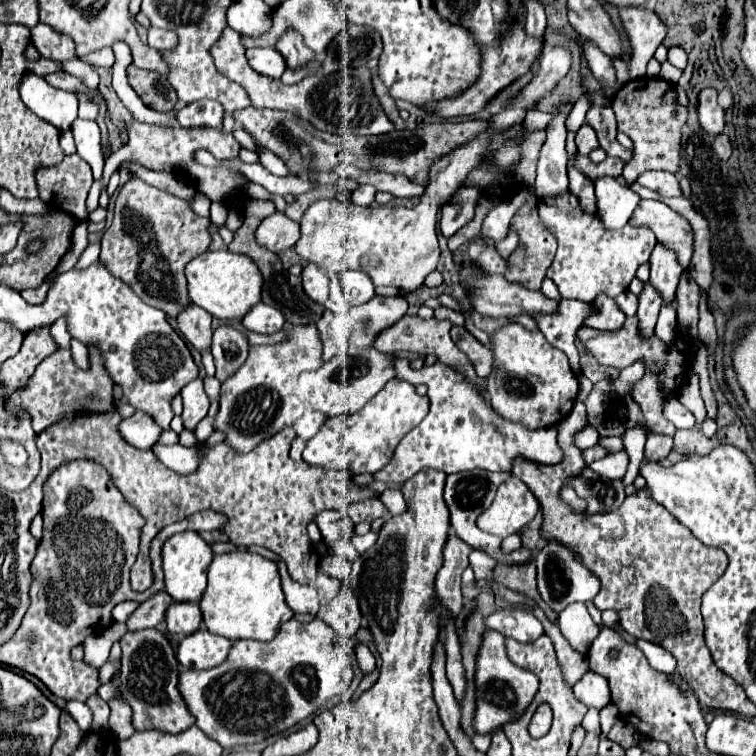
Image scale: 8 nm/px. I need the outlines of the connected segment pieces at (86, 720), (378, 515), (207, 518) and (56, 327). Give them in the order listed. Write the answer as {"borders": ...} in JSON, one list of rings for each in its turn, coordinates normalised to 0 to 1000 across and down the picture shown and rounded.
{"borders":[[[[89,927],[89,933],[83,935],[83,940],[89,940],[110,967],[118,967],[118,964],[120,964],[123,943],[120,943],[120,938],[118,938],[112,930],[104,930],[104,927]]],[[[485,660],[478,665],[467,665],[462,671],[462,684],[467,687],[467,692],[478,692],[478,689],[496,689],[496,687],[515,687],[515,676],[512,671],[501,663],[501,660]]],[[[266,676],[266,679],[258,679],[242,689],[234,692],[234,705],[245,702],[245,700],[253,700],[253,702],[284,702],[284,700],[292,700],[295,692],[300,692],[300,687],[295,687],[295,681],[284,679],[284,676]]],[[[78,419],[78,425],[73,425],[70,430],[67,430],[67,443],[78,451],[78,456],[81,459],[91,459],[91,451],[94,451],[94,443],[91,443],[91,438],[89,438],[89,422],[83,419]]]]}

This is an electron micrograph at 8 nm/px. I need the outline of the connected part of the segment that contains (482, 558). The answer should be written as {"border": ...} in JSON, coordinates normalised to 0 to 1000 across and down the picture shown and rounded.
{"border":[[[623,729],[620,731],[620,745],[626,747],[626,755],[628,755],[628,766],[631,769],[642,766],[655,753],[655,745],[649,745],[649,739],[644,739],[644,734],[639,734],[636,729]]]}

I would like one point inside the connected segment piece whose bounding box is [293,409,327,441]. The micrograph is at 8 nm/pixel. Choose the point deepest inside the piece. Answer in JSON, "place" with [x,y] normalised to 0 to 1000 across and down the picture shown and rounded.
{"place":[407,562]}

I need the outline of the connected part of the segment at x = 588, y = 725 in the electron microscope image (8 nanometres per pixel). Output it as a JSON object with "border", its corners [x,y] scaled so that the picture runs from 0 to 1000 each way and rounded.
{"border":[[[779,937],[770,955],[771,963],[776,968],[795,970],[792,956],[792,939],[787,937]]]}

